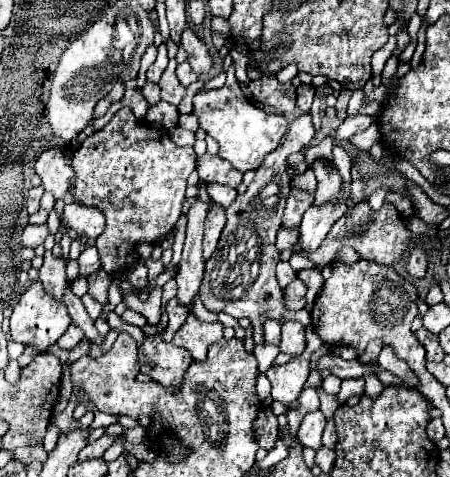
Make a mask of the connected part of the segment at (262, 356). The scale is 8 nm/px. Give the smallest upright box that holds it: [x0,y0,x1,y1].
[253,344,280,373]

